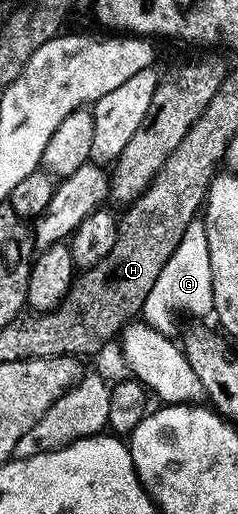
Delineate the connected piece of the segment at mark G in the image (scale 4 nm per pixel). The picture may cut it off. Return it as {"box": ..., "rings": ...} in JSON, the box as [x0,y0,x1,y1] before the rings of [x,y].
{"box":[141,222,215,337],"rings":[[[196,222],[185,230],[185,238],[181,246],[169,258],[165,270],[161,270],[161,278],[157,278],[157,286],[153,286],[153,294],[145,302],[141,316],[145,323],[160,334],[170,337],[178,322],[179,316],[211,316],[215,310],[213,298],[213,266],[209,258],[209,234],[207,225]]]}

